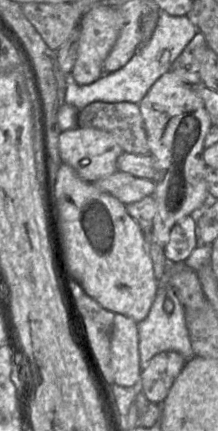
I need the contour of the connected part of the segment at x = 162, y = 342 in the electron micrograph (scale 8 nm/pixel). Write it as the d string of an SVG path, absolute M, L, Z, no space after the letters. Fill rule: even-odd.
M184 262L167 263L166 270L162 278L158 281L158 289L155 300L151 306L147 317L138 322L138 336L139 336L139 353L140 353L140 367L145 369L153 356L164 351L175 351L181 354L185 360L194 357L191 347L188 329L185 322L184 307L175 294L172 286L170 286L171 278L185 268ZM166 296L170 298L174 304L174 310L171 314L167 314L164 310L163 303Z

